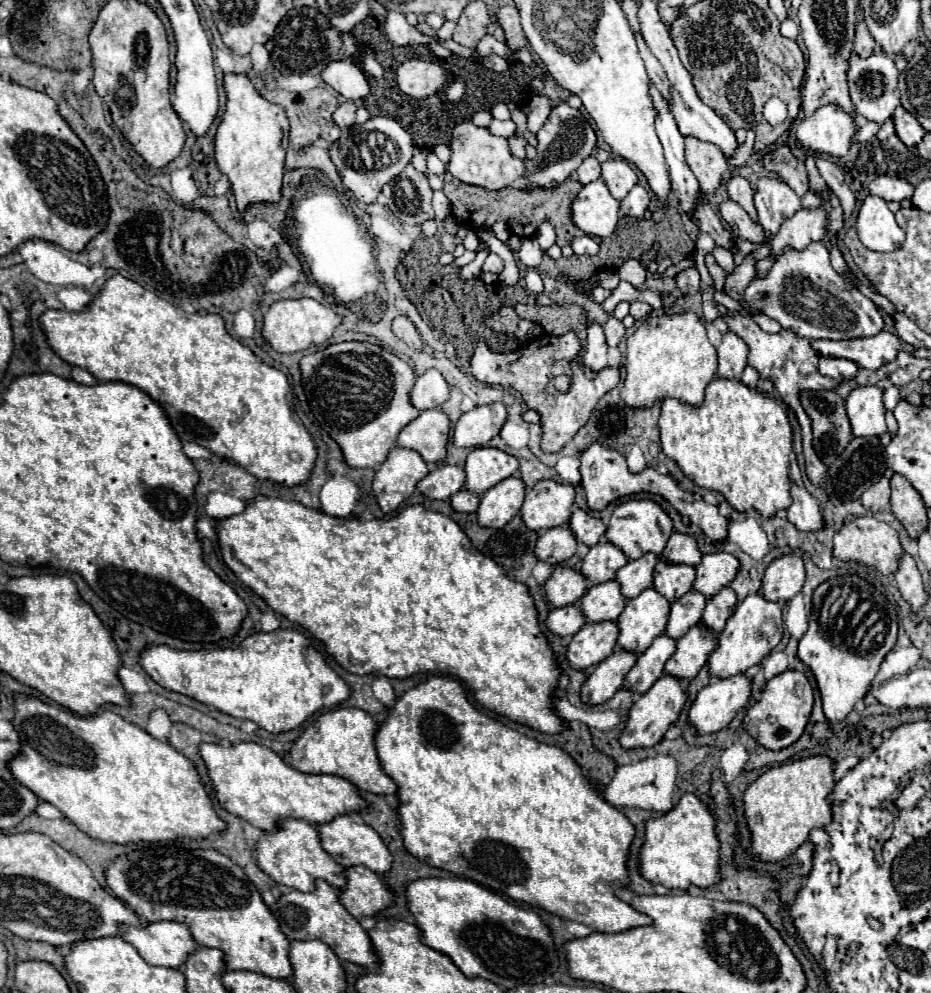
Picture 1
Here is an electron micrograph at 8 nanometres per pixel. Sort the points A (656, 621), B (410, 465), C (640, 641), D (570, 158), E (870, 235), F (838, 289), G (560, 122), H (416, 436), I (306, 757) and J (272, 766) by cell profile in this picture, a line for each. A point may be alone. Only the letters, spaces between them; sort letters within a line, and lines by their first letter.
A C
B
D G
E
F
H
I
J

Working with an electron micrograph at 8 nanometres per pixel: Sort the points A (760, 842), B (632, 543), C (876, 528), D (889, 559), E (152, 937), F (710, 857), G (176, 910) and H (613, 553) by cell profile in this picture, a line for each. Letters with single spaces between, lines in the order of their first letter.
A
B
C D
E
F
G
H

